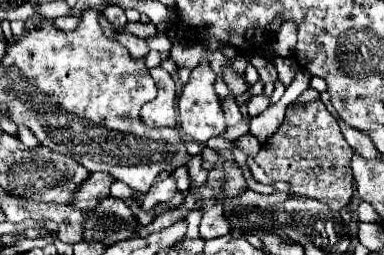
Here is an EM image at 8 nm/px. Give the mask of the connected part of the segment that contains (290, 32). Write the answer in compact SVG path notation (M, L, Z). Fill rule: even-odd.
M294 21L282 23L282 27L274 35L272 49L280 57L292 57L294 55L294 45L296 45L296 23Z

